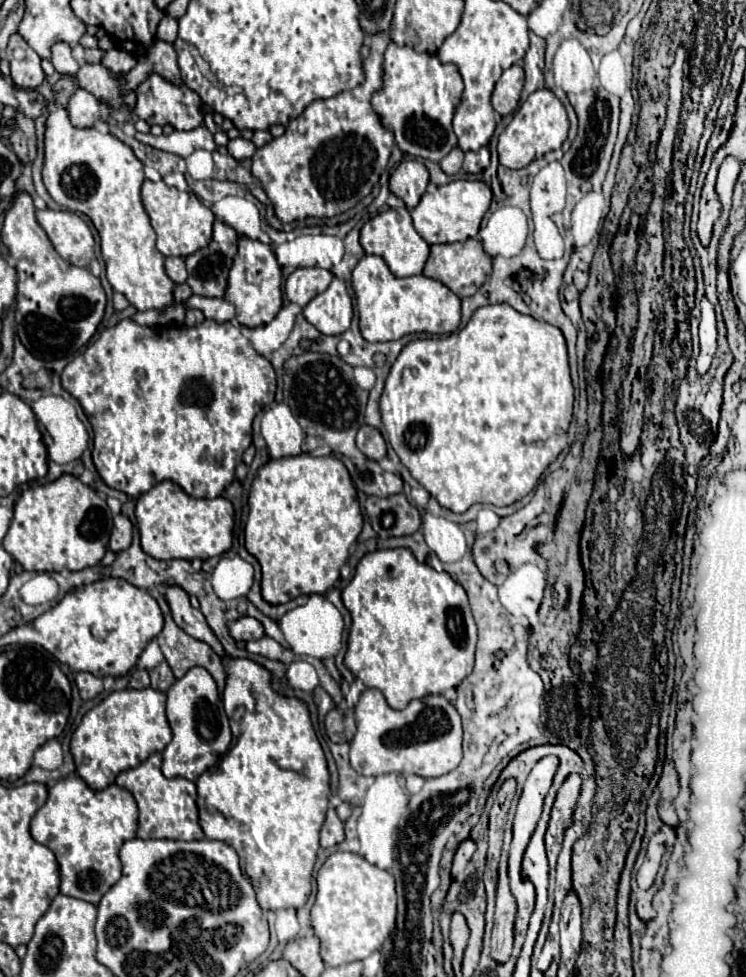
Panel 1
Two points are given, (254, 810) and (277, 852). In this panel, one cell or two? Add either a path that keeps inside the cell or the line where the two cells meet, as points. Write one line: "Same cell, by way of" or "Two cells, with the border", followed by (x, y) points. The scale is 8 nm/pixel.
Same cell, by way of (264, 848)

